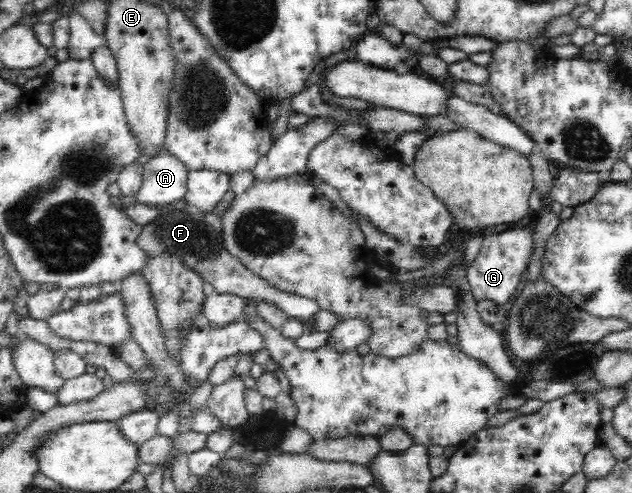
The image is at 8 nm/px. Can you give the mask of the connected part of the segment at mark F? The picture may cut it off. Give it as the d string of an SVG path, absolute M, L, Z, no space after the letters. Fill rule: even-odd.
M184 200L177 201L175 210L168 209L167 214L141 225L135 243L149 258L163 255L177 256L183 262L183 266L197 272L203 283L207 282L213 285L214 291L218 294L230 293L241 298L263 299L263 302L283 309L287 316L301 323L309 321L315 313L318 313L315 301L308 301L307 298L299 295L279 292L259 276L253 275L236 257L233 257L225 248L223 219L218 214L205 213L197 207L191 206L181 208L181 203L184 203Z

